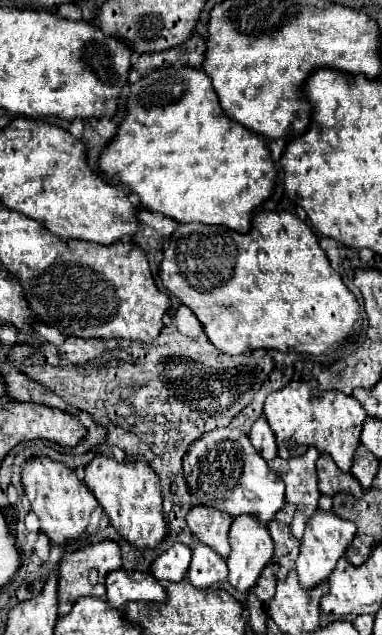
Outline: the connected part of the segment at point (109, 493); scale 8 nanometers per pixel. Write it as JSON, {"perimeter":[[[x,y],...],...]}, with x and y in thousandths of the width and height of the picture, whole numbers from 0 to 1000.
{"perimeter":[[[257,717],[225,735],[225,767],[246,776],[272,808],[283,811],[304,839],[361,865],[408,865],[440,843],[429,805],[424,805],[424,767],[414,748],[387,735],[382,726],[309,729],[298,720]]]}

